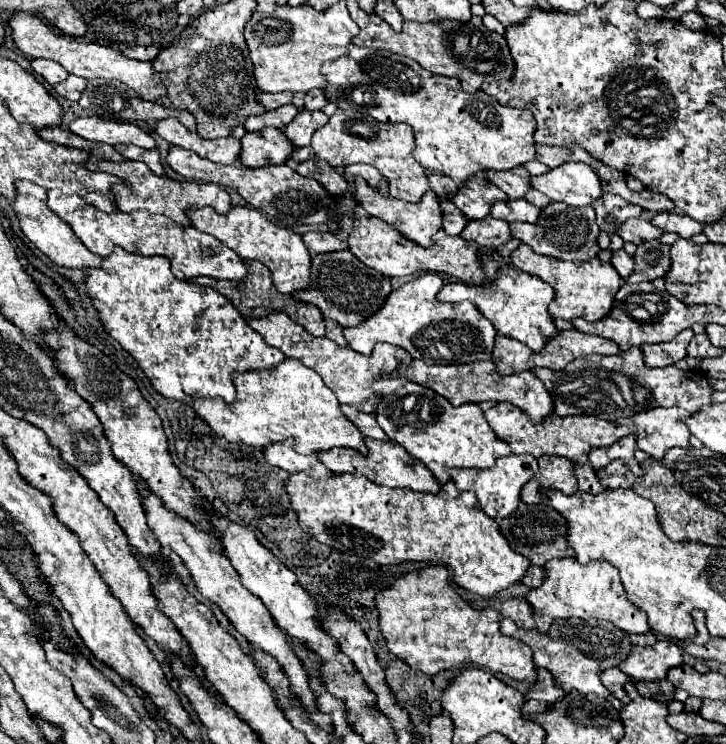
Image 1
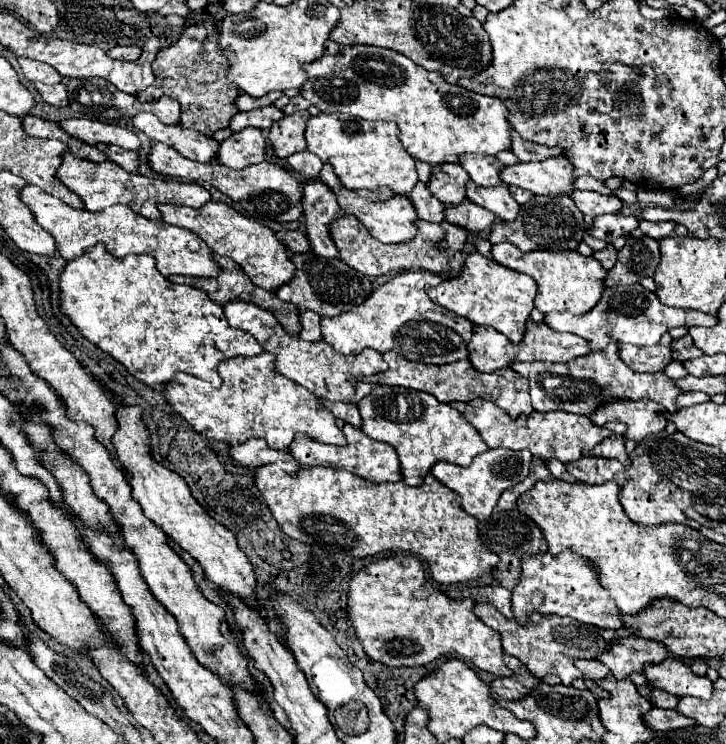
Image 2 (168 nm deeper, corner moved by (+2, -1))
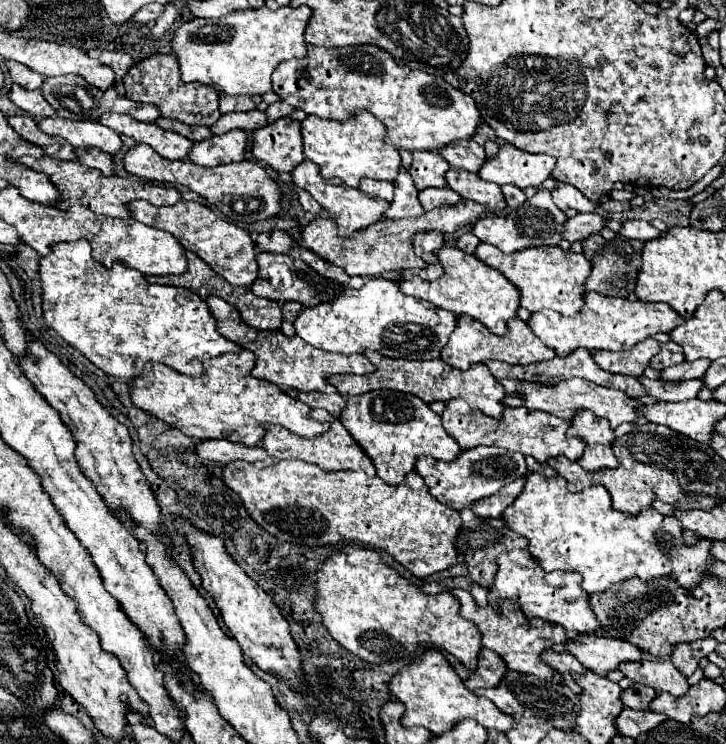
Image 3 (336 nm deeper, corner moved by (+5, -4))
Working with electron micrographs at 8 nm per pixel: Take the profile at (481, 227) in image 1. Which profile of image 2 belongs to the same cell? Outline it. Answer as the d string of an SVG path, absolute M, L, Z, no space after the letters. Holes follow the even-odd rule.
M465 201L461 205L447 207L447 221L471 233L487 233L495 223L495 215L471 201Z

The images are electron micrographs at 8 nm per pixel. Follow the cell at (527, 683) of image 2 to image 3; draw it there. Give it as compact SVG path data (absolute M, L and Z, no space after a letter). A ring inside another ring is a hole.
M482 648L478 668L474 672L470 672L470 676L464 684L468 686L468 690L492 688L492 686L496 686L496 682L502 680L504 672L506 672L506 664L502 662L502 658L496 652Z

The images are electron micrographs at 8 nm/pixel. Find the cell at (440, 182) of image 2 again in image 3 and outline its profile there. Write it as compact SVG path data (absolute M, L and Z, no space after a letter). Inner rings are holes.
M432 150L432 154L412 154L412 166L410 166L410 176L414 180L414 186L418 190L424 188L442 188L446 186L444 174L448 172L448 162Z

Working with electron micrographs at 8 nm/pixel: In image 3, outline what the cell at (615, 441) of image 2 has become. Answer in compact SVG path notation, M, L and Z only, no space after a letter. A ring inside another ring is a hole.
M582 410L572 416L568 436L580 438L586 442L584 454L576 460L584 470L598 470L598 468L616 468L618 460L612 454L610 444L614 442L614 430L604 418L596 418L590 410Z

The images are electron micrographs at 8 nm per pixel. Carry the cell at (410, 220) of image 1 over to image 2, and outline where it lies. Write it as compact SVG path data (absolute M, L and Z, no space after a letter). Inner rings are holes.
M323 165L321 173L319 173L319 179L333 189L333 193L335 193L337 199L339 199L341 209L343 209L345 213L349 213L349 215L355 215L355 217L369 229L369 233L371 233L377 241L381 241L381 243L409 243L411 239L415 239L415 235L417 235L417 231L419 231L419 227L415 227L415 223L419 221L419 217L415 215L415 207L413 207L413 203L411 203L409 197L395 195L393 199L381 201L381 203L367 201L367 199L359 197L355 191L343 187L343 183L339 183L339 177L335 175L335 171L331 171L331 167L327 167L327 165Z

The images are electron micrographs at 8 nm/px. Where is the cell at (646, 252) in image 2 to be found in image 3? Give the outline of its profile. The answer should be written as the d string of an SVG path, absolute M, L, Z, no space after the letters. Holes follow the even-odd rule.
M624 236L606 240L590 260L592 274L588 276L588 282L584 282L584 288L604 296L626 298L636 286L642 246L644 242L628 240Z

